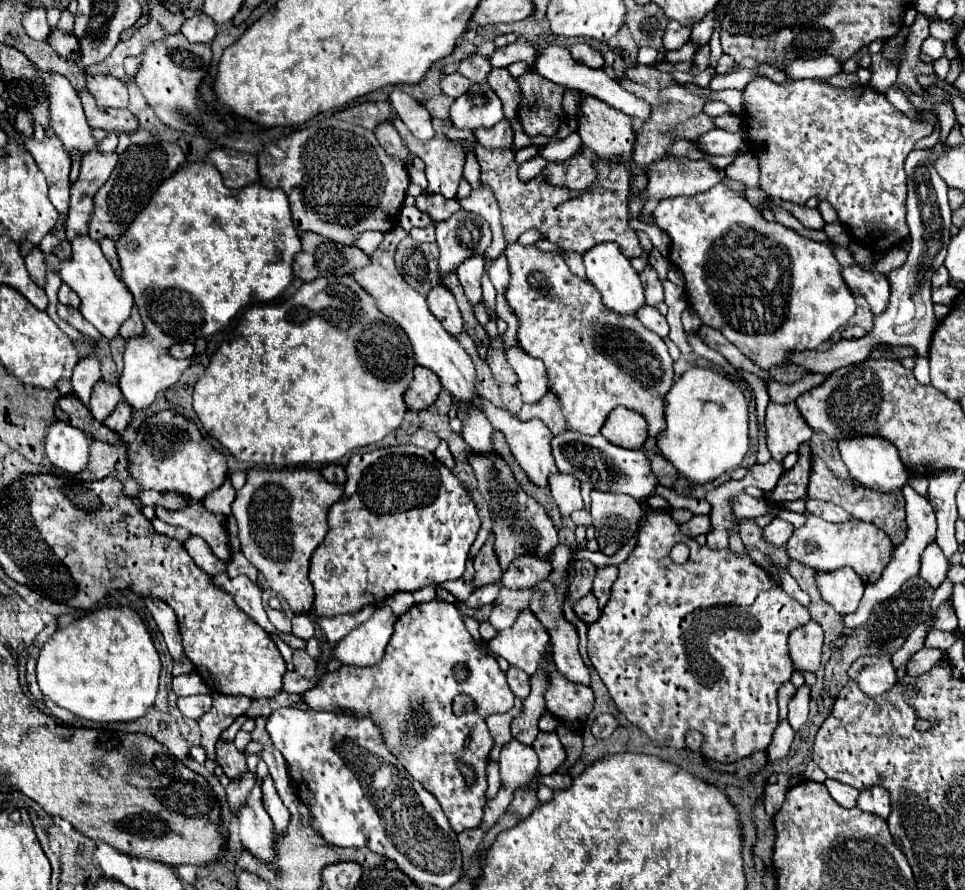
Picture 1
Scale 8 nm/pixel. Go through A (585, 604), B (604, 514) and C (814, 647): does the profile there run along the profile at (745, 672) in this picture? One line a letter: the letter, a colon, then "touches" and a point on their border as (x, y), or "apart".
A: touches (597, 618)
B: touches (639, 522)
C: touches (788, 644)

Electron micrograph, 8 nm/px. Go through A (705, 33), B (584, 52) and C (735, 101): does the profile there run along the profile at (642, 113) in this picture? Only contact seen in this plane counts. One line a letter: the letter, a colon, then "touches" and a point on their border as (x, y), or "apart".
A: apart
B: touches (583, 63)
C: apart

